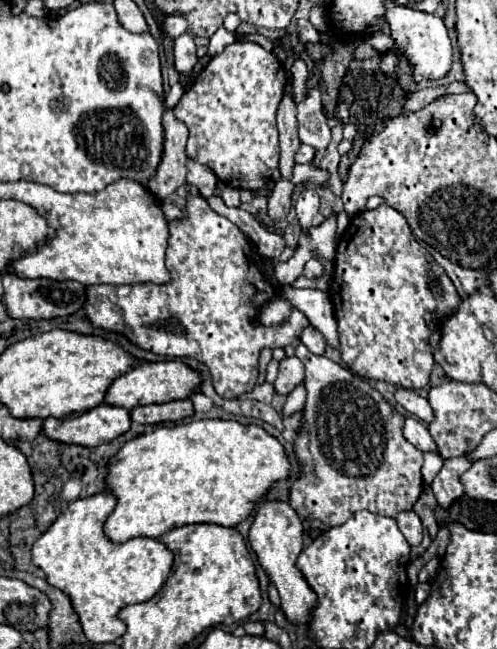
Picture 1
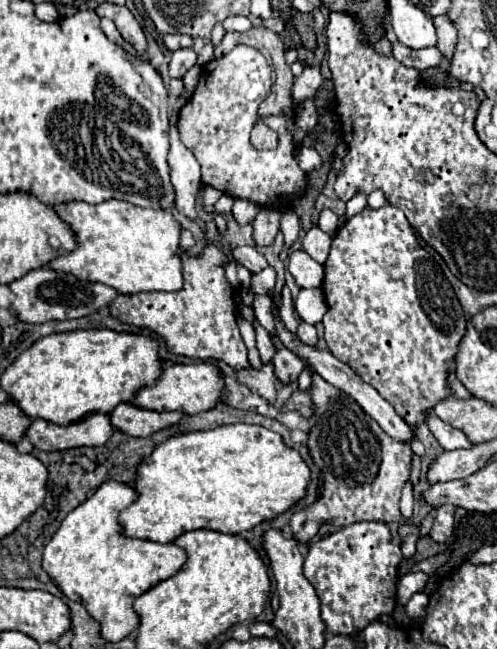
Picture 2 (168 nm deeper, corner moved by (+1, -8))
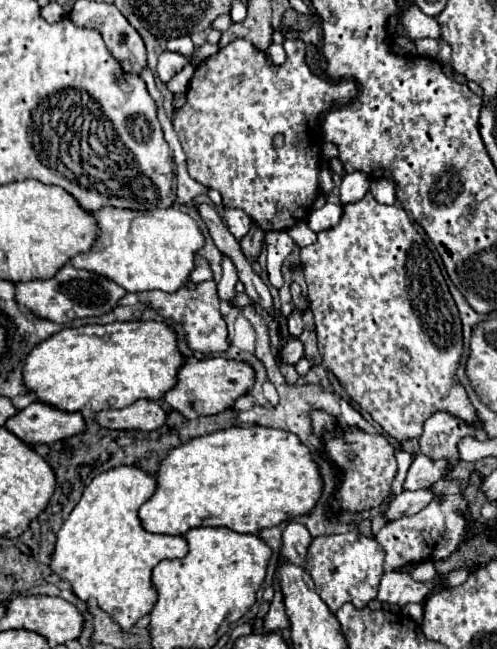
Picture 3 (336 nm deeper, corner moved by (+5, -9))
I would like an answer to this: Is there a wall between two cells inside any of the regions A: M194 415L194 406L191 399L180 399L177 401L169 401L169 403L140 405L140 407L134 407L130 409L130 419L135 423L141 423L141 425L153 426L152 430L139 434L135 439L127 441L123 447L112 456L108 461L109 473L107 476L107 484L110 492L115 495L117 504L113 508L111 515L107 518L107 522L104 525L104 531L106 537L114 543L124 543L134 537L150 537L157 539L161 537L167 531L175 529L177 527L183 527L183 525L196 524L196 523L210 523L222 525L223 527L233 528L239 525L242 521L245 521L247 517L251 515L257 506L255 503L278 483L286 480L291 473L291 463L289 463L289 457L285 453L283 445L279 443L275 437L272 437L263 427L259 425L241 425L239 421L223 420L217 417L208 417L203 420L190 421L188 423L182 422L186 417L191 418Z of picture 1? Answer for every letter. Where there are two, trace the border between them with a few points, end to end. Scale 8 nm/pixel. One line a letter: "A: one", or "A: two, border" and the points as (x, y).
A: two, border (181, 422), (160, 423), (153, 427)

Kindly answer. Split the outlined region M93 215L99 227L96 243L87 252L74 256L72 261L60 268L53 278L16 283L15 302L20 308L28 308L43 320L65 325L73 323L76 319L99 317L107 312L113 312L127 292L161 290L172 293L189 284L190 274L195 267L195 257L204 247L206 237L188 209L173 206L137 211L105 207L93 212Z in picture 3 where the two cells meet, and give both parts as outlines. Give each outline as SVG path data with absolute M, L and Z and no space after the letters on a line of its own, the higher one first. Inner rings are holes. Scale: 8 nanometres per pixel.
M105 207L93 212L99 227L98 239L87 252L81 252L72 258L69 264L74 268L88 270L109 278L127 292L147 292L161 290L172 293L189 284L189 277L195 267L195 257L204 247L206 237L198 225L198 221L189 214L188 209L181 207L155 208L144 211L125 208Z
M65 264L53 278L16 283L15 302L20 308L28 308L43 320L65 325L73 323L76 319L99 317L107 312L113 312L126 293L125 288L109 278L88 270L74 268L72 264Z

